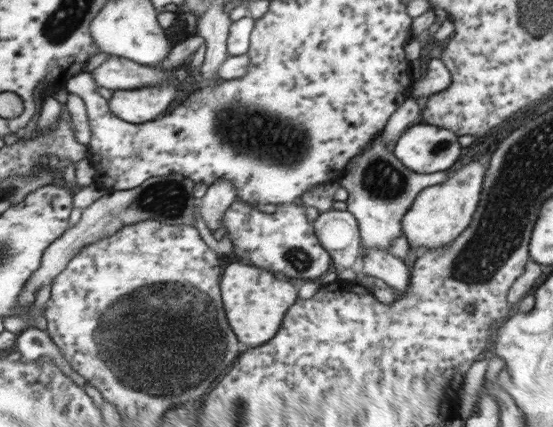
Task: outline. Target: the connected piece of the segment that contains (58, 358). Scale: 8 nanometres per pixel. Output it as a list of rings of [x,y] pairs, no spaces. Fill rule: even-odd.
[[[36,326],[25,328],[18,334],[16,348],[18,348],[18,352],[25,362],[39,360],[42,356],[50,356],[66,377],[69,377],[76,385],[82,386],[82,388],[86,386],[87,380],[80,376],[69,362],[64,360],[60,349],[56,347],[48,331],[40,330]]]

